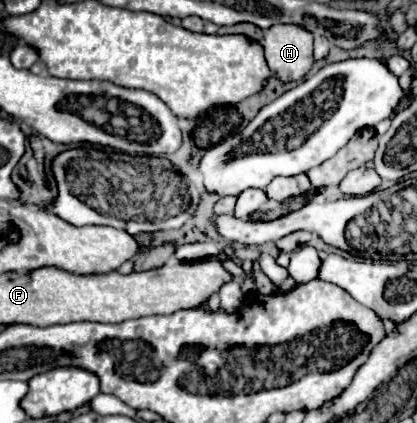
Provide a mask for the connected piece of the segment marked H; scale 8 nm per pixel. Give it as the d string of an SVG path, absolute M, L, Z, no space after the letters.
M275 24L263 40L265 60L283 82L301 80L313 66L313 36L299 24Z

